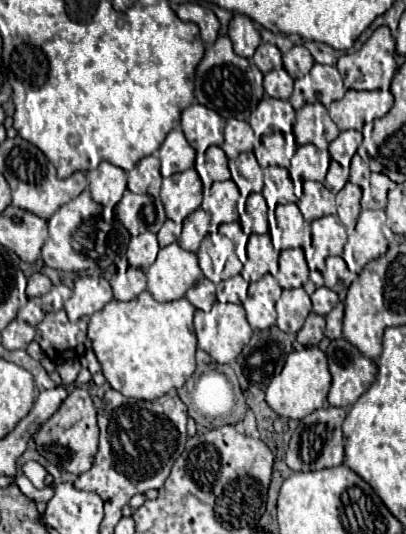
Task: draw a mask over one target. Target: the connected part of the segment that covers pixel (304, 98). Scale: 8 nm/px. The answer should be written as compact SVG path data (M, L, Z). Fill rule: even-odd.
M314 64L314 68L300 80L294 82L294 94L290 96L290 104L294 110L300 110L304 104L320 102L328 106L334 100L340 100L346 94L342 78L334 66Z

